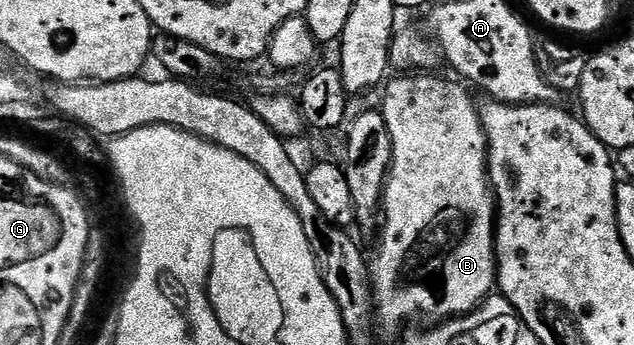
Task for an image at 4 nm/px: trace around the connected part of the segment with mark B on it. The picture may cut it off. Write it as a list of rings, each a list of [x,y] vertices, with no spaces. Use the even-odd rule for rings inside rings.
[[[398,74],[398,77],[394,81],[391,79],[389,83],[385,85],[386,92],[381,97],[381,107],[380,111],[382,116],[386,120],[386,125],[388,126],[388,134],[392,138],[392,158],[390,159],[390,170],[388,173],[389,179],[386,181],[386,187],[382,193],[382,202],[380,205],[381,211],[384,215],[380,220],[380,229],[382,228],[382,233],[379,234],[378,249],[375,250],[374,256],[372,252],[372,259],[369,261],[370,266],[370,282],[374,286],[374,306],[376,309],[376,320],[379,325],[387,324],[388,327],[394,328],[397,324],[406,324],[409,320],[414,320],[417,316],[423,316],[424,319],[430,320],[426,322],[445,322],[456,316],[464,316],[468,312],[474,311],[487,296],[491,295],[496,288],[496,277],[498,274],[498,258],[494,255],[494,225],[496,223],[496,201],[494,199],[494,193],[490,186],[490,177],[486,171],[486,132],[482,128],[482,118],[480,115],[479,105],[476,103],[474,105],[474,100],[465,92],[467,89],[463,87],[461,83],[453,84],[450,80],[441,80],[440,77],[434,76],[438,74]]]

